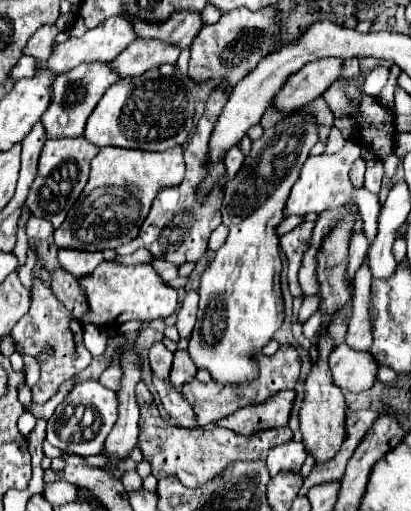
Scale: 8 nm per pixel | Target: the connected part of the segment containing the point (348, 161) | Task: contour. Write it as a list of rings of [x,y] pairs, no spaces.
[[[347,140],[343,150],[339,150],[337,154],[321,154],[321,156],[309,156],[309,160],[303,164],[301,168],[301,176],[297,180],[297,184],[291,190],[291,196],[287,200],[285,206],[285,216],[291,214],[309,214],[309,212],[323,212],[323,210],[331,210],[335,208],[335,204],[345,204],[349,200],[357,202],[359,213],[363,220],[363,230],[369,240],[373,240],[375,236],[375,228],[377,228],[377,214],[379,214],[379,200],[377,195],[373,194],[365,187],[355,188],[349,182],[349,168],[351,164],[361,156],[361,146],[355,140]]]

